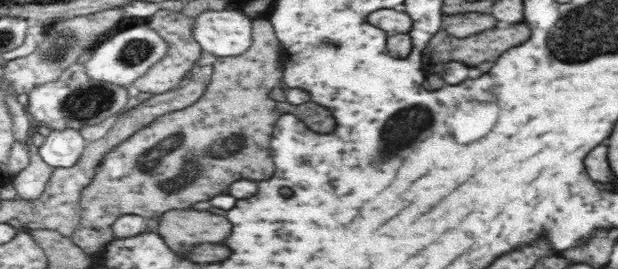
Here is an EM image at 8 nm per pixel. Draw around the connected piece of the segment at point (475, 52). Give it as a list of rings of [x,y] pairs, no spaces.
[[[525,22],[516,23],[516,26],[508,26],[508,28],[494,28],[480,32],[476,36],[470,38],[454,38],[450,36],[446,30],[440,30],[428,44],[428,48],[424,50],[424,70],[430,74],[438,74],[444,70],[446,62],[464,62],[468,66],[480,64],[480,62],[494,62],[502,52],[506,52],[508,48],[522,44],[524,40],[528,40],[529,26]]]

